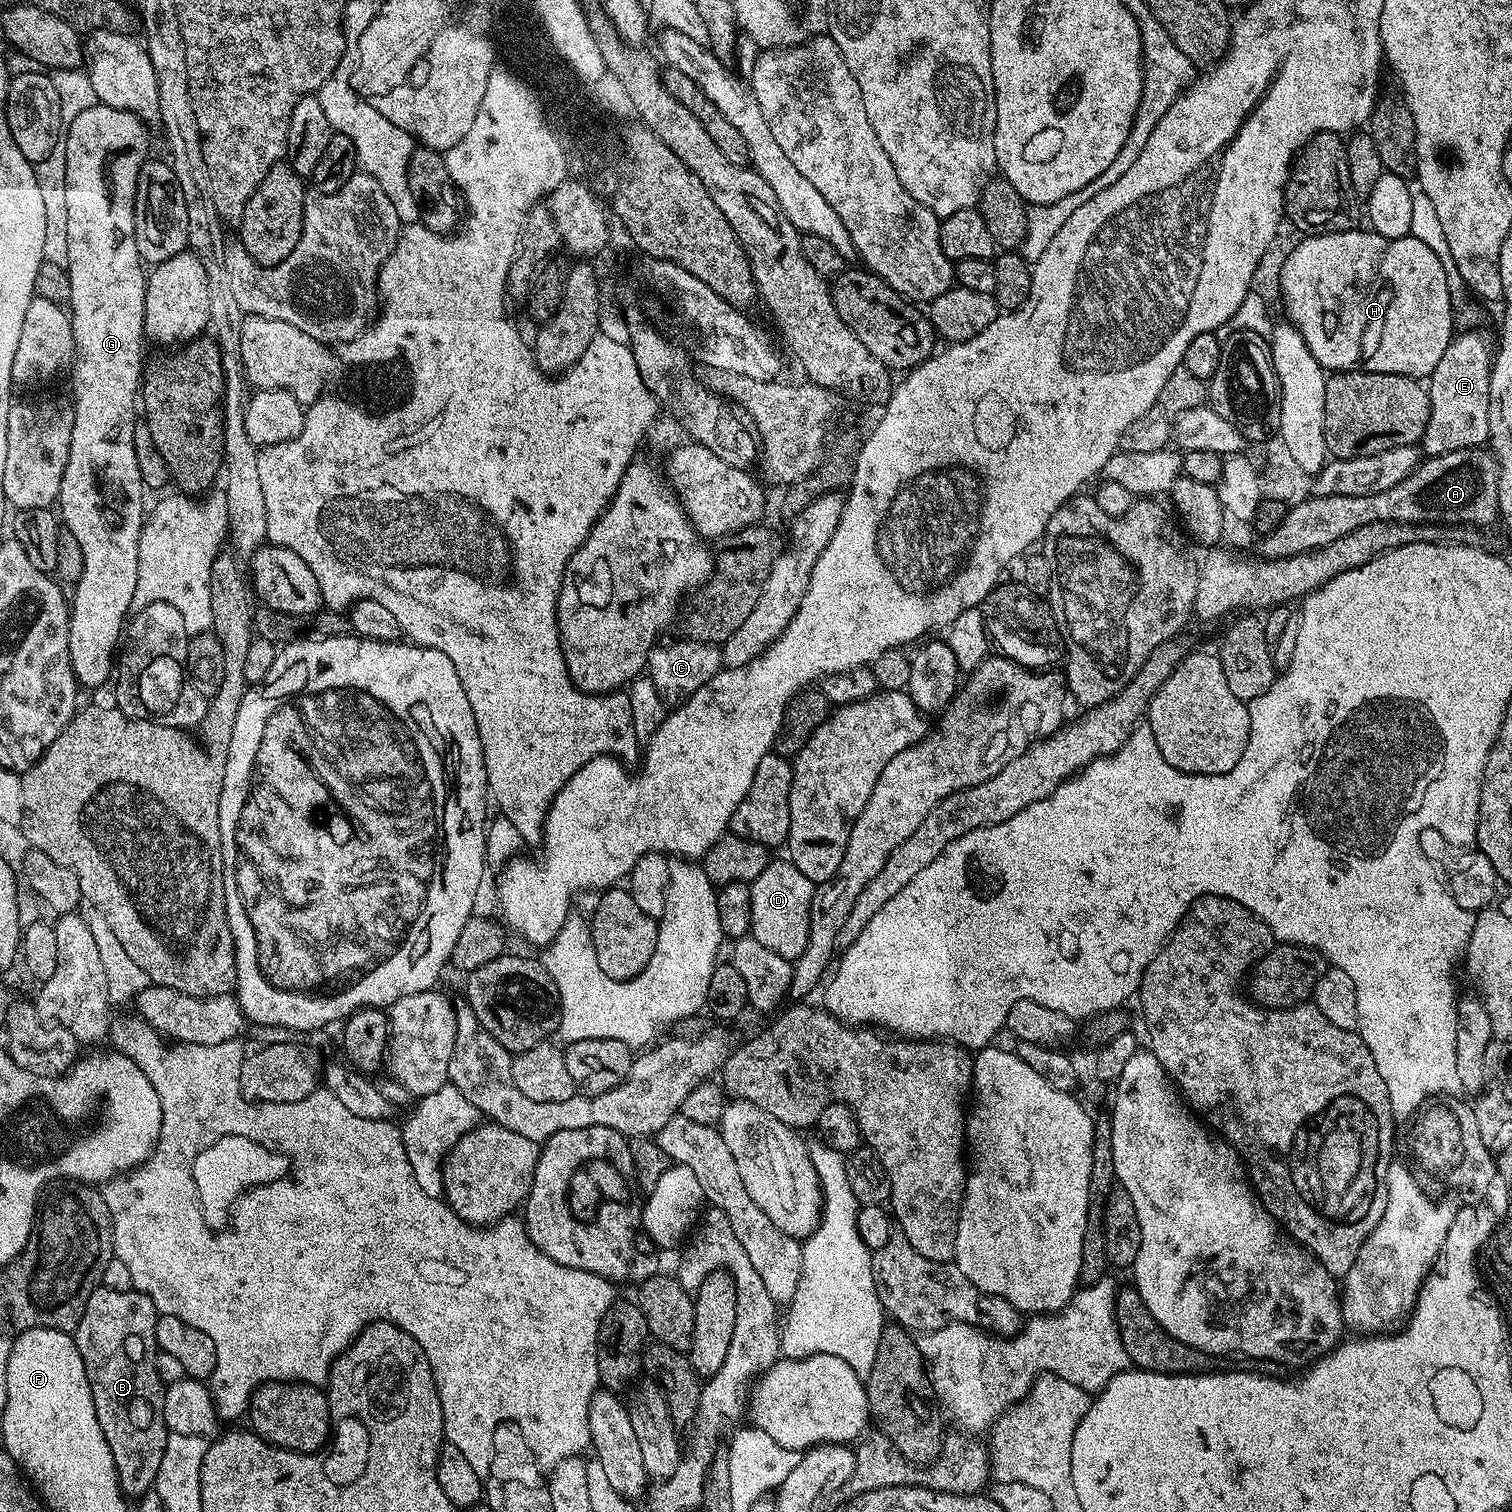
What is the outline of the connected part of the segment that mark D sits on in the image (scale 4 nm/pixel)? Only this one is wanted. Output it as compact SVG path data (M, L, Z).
M773 859L766 866L766 870L762 870L762 874L758 874L758 878L752 881L750 887L752 890L752 930L750 935L758 942L762 942L762 946L774 950L774 954L782 954L782 958L794 962L800 957L802 950L806 950L806 942L810 938L810 910L814 891L812 880L806 878L806 874L802 874L802 870L798 870L787 859Z

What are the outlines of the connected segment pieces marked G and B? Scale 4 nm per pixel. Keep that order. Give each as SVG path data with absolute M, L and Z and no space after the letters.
M96 103L90 110L82 110L78 118L74 118L67 125L66 135L62 140L62 147L66 150L66 250L68 251L68 277L70 278L70 315L72 317L72 333L76 343L76 355L70 369L72 376L72 393L70 399L74 405L74 430L70 438L70 454L66 462L66 470L62 474L62 486L58 497L58 516L63 527L78 538L78 546L82 546L82 578L74 585L70 596L70 615L68 617L68 637L70 638L70 660L76 675L77 685L88 688L100 688L108 680L108 675L114 672L114 656L112 651L122 640L122 633L126 628L126 621L133 611L132 599L138 582L138 542L140 529L146 519L144 495L146 489L142 478L138 474L138 458L134 458L134 426L138 419L138 393L142 388L142 360L140 364L140 347L146 344L144 334L144 285L146 283L146 268L138 254L138 246L134 238L136 225L136 187L148 152L148 132L144 121L138 119L133 112L123 112L117 108L108 108L104 104Z
M101 1286L90 1294L74 1333L78 1354L86 1366L98 1426L102 1426L110 1454L114 1454L120 1490L128 1498L153 1491L162 1454L166 1454L169 1430L162 1414L166 1385L156 1365L157 1315L154 1302L146 1294Z

